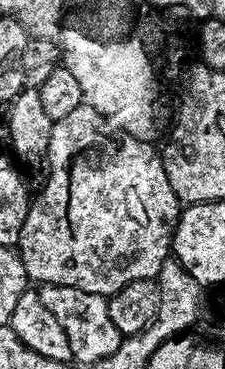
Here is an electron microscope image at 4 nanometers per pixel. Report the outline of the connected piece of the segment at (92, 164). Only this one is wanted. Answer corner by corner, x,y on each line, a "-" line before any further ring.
84,105
78,111
72,111
66,116
67,128
63,131
63,152
56,157
55,164
53,164
53,159
50,164
51,172
49,172
50,167
46,172
46,175
48,174
47,184
40,189
39,195
37,191
34,196
29,213
25,217
25,229
21,229
17,250
23,258
28,280
35,282
36,279
36,284
39,285
52,283
62,287
81,289
85,293
110,297
116,295
121,289
125,289
125,285
129,285
133,281
155,279
158,276
161,265
172,254
171,242
175,236
175,226
179,223
181,201
173,193
173,185
169,185
169,177
165,173
162,154
158,150
154,151
156,148
152,144
133,137
133,133
129,133
120,123
116,123
106,110
96,107

